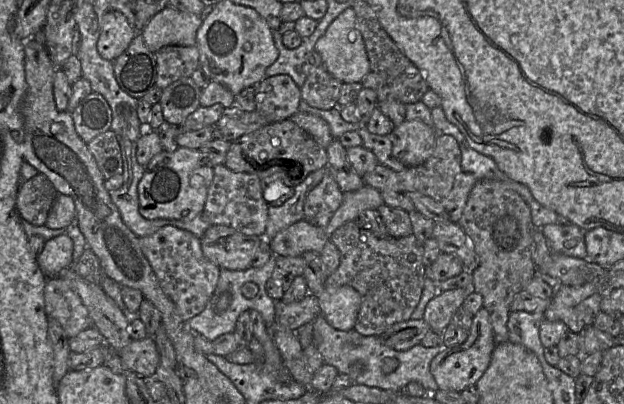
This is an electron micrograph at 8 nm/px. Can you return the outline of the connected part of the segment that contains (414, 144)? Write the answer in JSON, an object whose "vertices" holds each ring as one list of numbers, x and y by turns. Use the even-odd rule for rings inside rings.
{"vertices":[[405,120,390,133,392,155,405,167,414,167,428,160,434,151,434,129,420,120]]}

